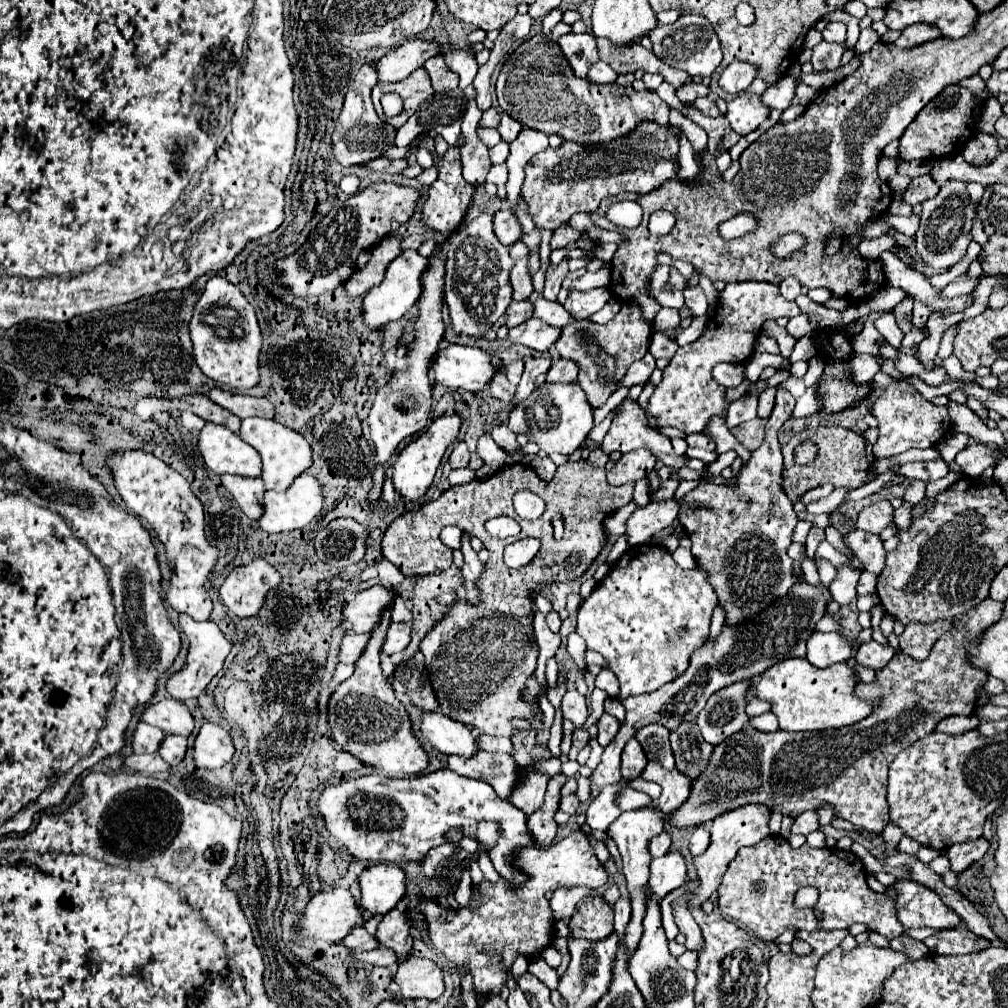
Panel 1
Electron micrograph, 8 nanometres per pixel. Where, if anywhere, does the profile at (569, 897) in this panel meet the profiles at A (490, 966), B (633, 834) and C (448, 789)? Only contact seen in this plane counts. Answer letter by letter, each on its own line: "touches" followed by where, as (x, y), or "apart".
A: touches (572, 886)
B: apart
C: apart

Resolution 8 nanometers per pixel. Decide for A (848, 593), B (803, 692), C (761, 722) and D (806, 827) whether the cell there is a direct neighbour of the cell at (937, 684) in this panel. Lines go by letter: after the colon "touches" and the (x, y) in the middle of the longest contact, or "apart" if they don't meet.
A: apart
B: touches (845, 725)
C: touches (761, 729)
D: touches (805, 811)

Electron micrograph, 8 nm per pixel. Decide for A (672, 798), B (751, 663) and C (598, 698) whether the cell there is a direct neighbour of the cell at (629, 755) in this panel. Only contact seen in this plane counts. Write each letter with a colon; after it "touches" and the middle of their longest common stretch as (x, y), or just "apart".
A: touches (644, 768)
B: touches (620, 757)
C: apart

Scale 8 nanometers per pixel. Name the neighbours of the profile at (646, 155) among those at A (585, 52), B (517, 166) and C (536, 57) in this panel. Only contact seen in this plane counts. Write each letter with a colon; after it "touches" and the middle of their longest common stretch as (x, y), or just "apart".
A: apart
B: touches (525, 165)
C: touches (618, 136)

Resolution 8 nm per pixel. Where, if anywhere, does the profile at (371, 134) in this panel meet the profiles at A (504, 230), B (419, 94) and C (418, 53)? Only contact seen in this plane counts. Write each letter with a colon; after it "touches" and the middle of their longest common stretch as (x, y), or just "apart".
A: apart
B: touches (376, 110)
C: touches (377, 73)

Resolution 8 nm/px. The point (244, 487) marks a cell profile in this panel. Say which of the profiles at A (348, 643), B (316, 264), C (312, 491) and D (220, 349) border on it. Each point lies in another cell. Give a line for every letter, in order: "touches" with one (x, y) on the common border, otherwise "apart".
A: apart
B: apart
C: touches (263, 506)
D: apart

